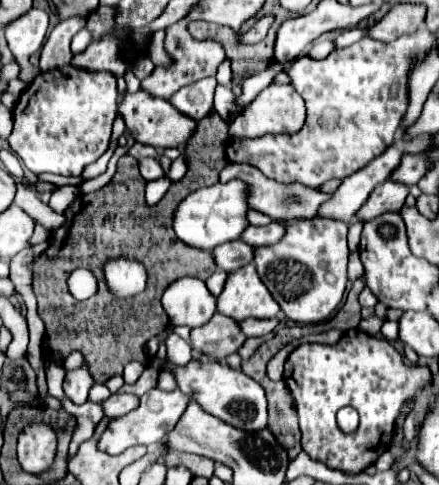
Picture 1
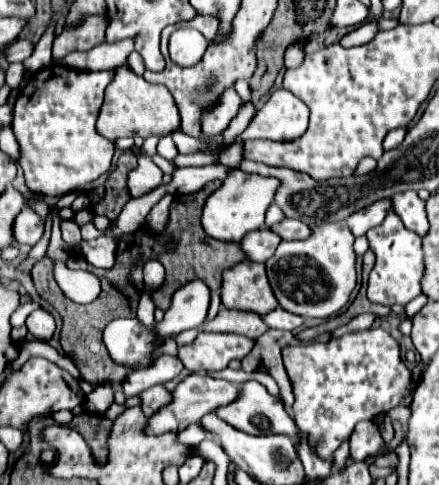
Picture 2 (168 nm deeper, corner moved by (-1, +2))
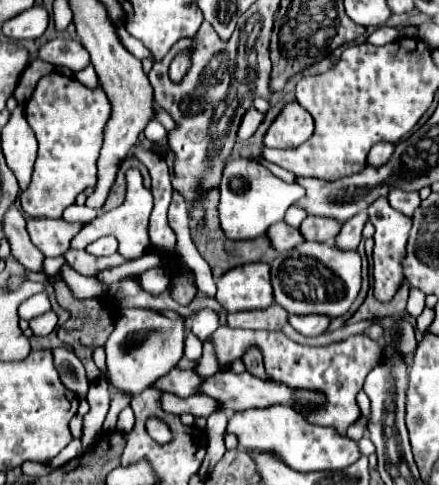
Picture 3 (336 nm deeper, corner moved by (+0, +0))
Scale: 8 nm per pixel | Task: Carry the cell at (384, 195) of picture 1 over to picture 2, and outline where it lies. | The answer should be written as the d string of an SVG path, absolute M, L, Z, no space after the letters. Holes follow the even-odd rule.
M386 200L386 202L374 202L374 204L370 204L368 208L364 208L364 210L360 210L360 212L354 212L348 220L346 220L346 224L348 224L348 228L350 228L350 232L354 234L354 236L364 236L370 228L374 228L374 226L378 226L382 220L384 220L384 212L390 208L392 204Z

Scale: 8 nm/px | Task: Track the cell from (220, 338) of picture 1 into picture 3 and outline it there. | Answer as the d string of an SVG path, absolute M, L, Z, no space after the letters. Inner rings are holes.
M273 304L265 310L245 310L245 312L227 314L227 326L231 326L231 328L251 328L251 330L281 330L299 344L303 340L303 336L297 334L287 324L287 312L279 304Z

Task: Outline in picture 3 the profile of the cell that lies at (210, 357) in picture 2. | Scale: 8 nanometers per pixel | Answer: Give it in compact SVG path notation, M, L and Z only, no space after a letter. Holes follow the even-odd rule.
M219 326L207 342L213 344L217 362L221 370L227 370L235 358L243 358L243 354L257 346L265 358L265 370L269 378L275 378L277 382L283 382L285 386L291 388L301 388L301 390L319 390L325 394L327 402L319 406L319 410L307 410L309 414L305 416L307 422L319 424L319 426L331 426L339 434L345 434L345 430L355 424L361 416L361 410L357 406L357 392L363 388L363 382L367 374L379 366L385 358L385 348L371 340L365 334L351 336L343 342L335 342L323 348L315 346L301 346L293 340L289 340L281 332L267 332L267 330L241 330L241 328L227 328Z

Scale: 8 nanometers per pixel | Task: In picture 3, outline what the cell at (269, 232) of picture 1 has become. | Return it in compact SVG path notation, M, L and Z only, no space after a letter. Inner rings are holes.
M307 216L301 226L299 232L303 234L305 240L319 240L319 242L333 242L335 236L339 234L341 224L331 218L317 218L317 216Z

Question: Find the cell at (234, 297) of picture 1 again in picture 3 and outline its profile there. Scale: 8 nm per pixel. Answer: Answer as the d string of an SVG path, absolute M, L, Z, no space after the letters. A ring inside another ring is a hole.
M255 262L229 270L217 280L215 298L227 312L271 306L275 300L269 280L269 264Z

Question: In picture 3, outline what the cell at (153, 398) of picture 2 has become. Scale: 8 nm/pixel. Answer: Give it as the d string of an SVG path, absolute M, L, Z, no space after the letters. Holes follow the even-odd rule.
M163 392L163 410L169 414L175 414L175 416L193 414L195 418L199 418L199 416L207 418L209 414L213 414L217 410L217 402L203 394L195 394L191 398L175 398L173 394Z

